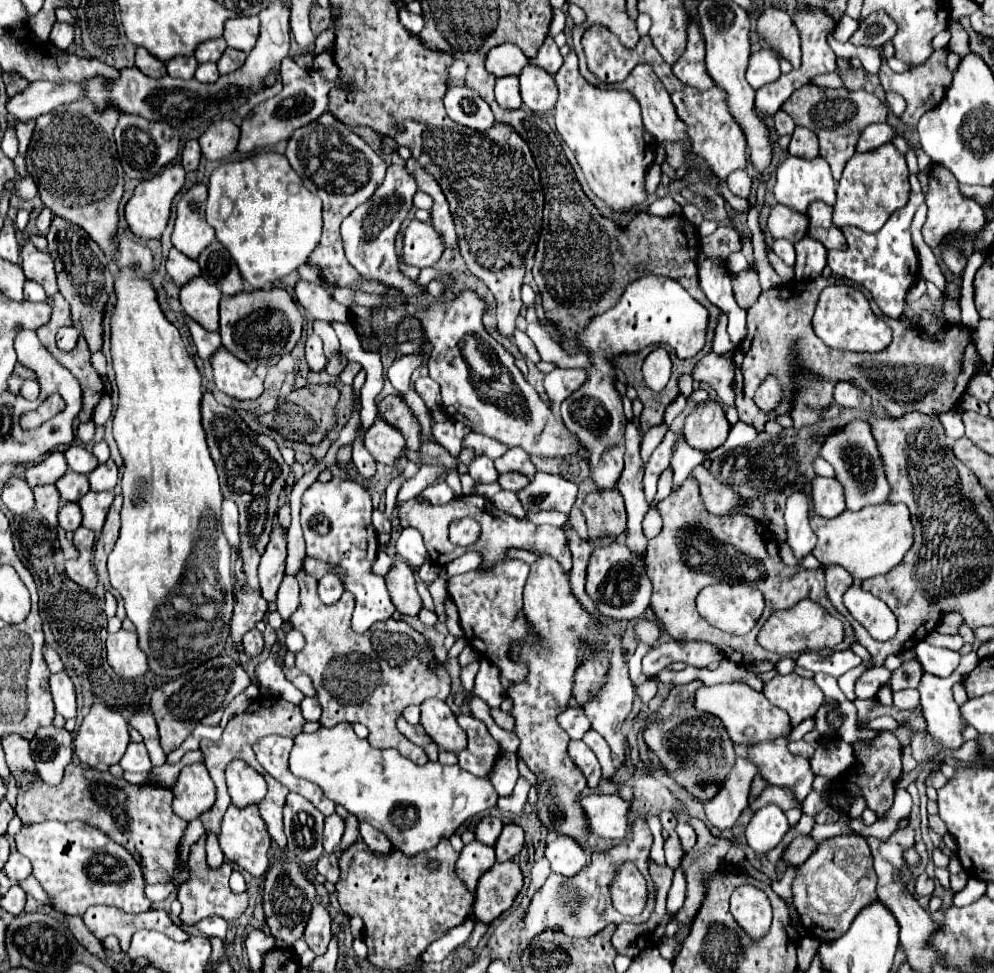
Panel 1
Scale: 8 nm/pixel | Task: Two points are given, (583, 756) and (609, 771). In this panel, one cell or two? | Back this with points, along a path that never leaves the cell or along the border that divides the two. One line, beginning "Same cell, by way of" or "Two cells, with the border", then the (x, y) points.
Two cells, with the border (583, 740), (591, 748), (591, 751), (593, 751), (593, 753), (597, 756), (598, 762), (601, 764), (602, 777)

